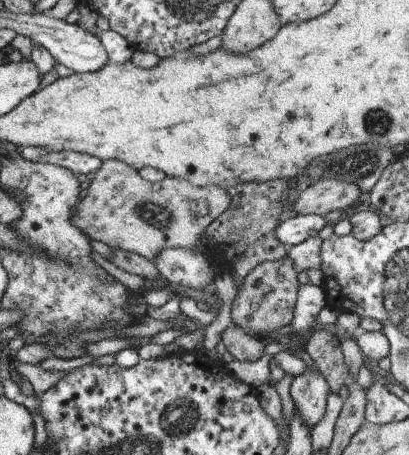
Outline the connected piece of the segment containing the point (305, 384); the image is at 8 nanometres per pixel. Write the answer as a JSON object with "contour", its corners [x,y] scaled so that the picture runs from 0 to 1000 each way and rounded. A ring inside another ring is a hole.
{"contour":[[[743,811],[738,824],[719,829],[709,844],[709,873],[721,903],[743,934],[763,941],[792,912],[797,873],[804,866],[797,837],[778,811]]]}

